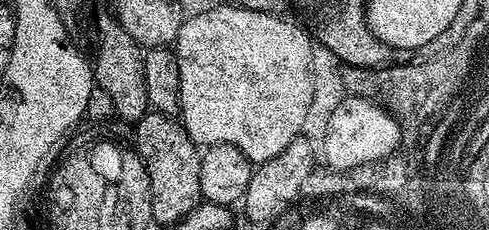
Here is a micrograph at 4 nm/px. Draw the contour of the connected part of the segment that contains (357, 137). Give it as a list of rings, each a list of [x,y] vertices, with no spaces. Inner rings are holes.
[[[351,97],[343,99],[343,102],[331,111],[328,117],[330,134],[324,144],[324,161],[334,164],[339,169],[351,171],[361,165],[370,165],[373,161],[382,161],[399,152],[398,145],[404,137],[404,130],[398,125],[398,120],[382,108],[377,101],[369,97]]]

